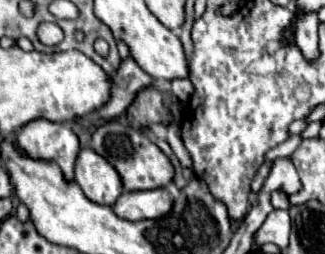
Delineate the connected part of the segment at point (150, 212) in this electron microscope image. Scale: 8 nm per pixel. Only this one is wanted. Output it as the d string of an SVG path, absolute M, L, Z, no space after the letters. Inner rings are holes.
M166 188L128 192L116 200L112 210L126 220L146 220L146 218L162 218L172 208L172 196Z

